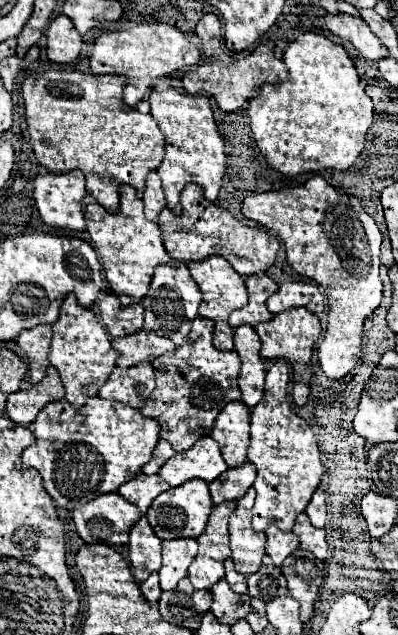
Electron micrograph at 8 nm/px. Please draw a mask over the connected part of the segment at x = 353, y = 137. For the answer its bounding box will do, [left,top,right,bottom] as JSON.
[247,32,373,176]

